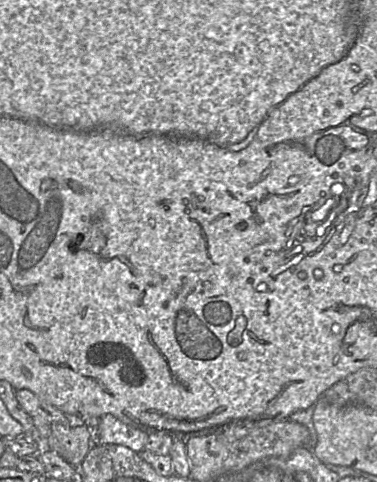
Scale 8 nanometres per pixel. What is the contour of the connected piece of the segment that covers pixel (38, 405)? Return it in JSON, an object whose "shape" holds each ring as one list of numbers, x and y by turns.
{"shape":[[16,390,16,398,25,412,32,417,34,425,39,430,42,430,43,425,55,423,85,425,85,423,80,421,82,417,65,414,60,409,40,399,30,390]]}

